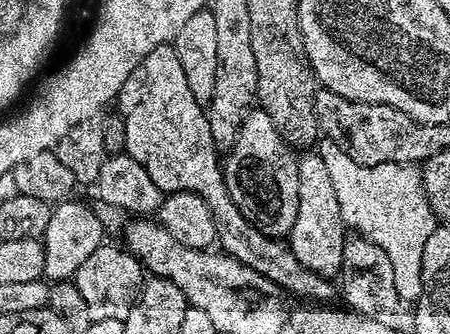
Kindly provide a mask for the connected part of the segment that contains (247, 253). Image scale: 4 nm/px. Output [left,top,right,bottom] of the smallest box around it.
[118,43,338,302]

